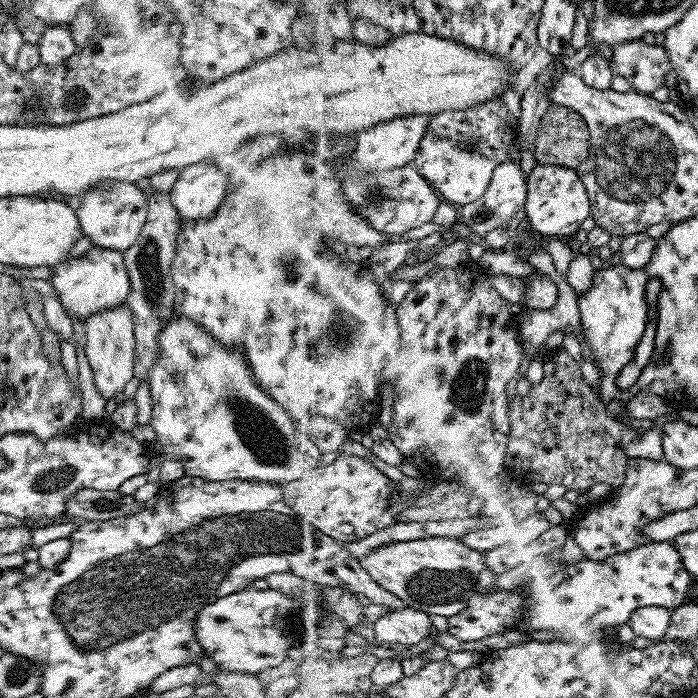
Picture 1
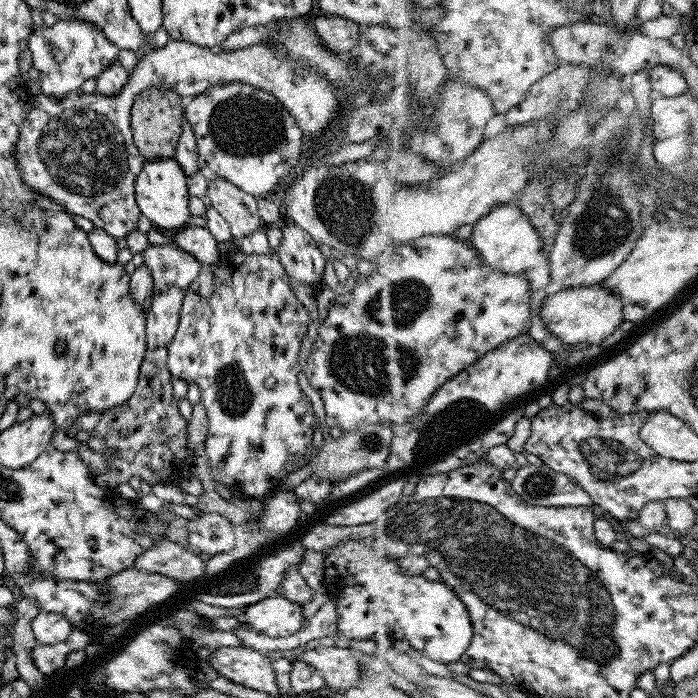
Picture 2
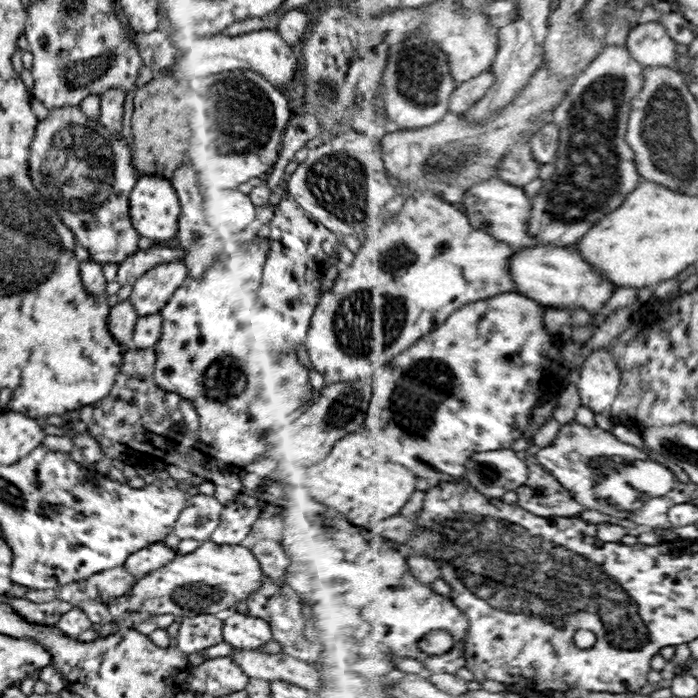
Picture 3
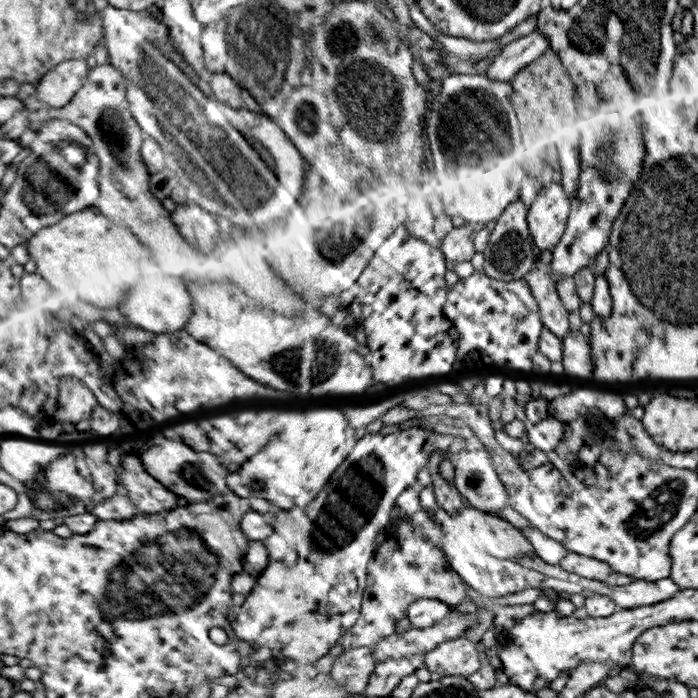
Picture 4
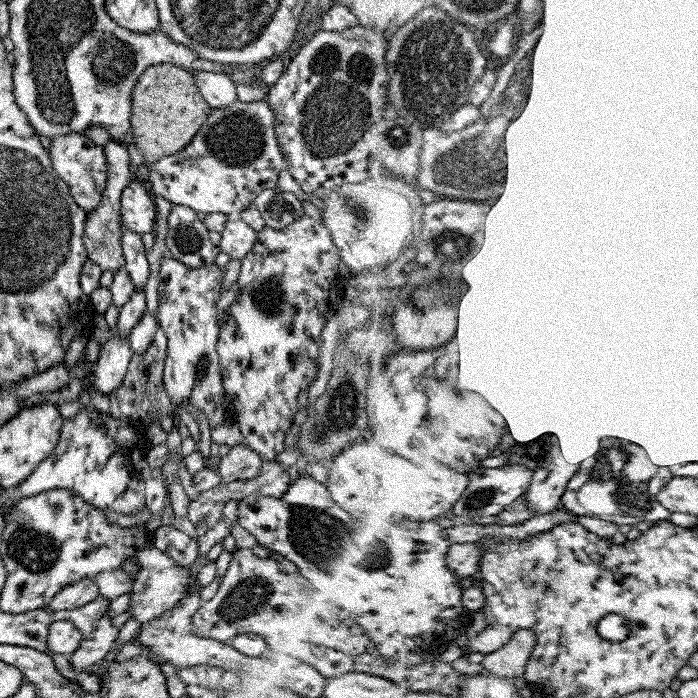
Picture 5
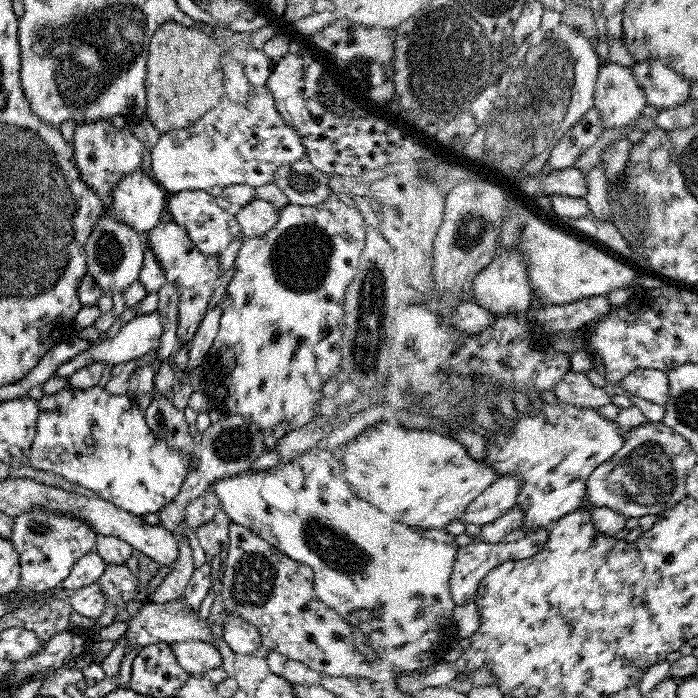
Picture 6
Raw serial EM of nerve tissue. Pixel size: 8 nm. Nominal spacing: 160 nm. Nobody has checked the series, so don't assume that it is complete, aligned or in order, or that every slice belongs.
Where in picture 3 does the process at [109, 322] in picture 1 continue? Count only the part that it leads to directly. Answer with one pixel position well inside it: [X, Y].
[602, 384]

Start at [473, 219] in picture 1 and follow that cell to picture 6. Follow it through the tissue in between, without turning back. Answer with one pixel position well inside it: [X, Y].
[256, 216]

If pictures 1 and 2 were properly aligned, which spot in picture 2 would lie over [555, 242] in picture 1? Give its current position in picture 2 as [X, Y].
[169, 231]

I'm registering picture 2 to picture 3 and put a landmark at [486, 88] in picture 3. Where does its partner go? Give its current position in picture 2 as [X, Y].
[527, 108]

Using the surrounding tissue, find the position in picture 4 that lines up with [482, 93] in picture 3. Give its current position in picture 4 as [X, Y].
[207, 88]

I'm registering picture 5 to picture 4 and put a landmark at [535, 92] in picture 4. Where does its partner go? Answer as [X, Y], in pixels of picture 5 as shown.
[166, 107]

